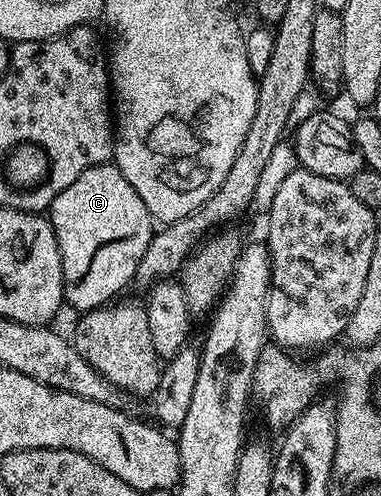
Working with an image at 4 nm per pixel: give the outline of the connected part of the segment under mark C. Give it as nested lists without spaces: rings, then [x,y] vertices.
[[[115,164],[90,167],[70,183],[52,201],[50,210],[52,230],[56,233],[56,242],[60,248],[62,271],[64,272],[64,299],[69,306],[87,311],[99,309],[119,298],[128,284],[133,284],[138,263],[142,255],[146,255],[146,247],[150,247],[150,239],[154,232],[154,218],[142,203],[142,198],[130,183],[126,183],[126,175],[116,168]]]

